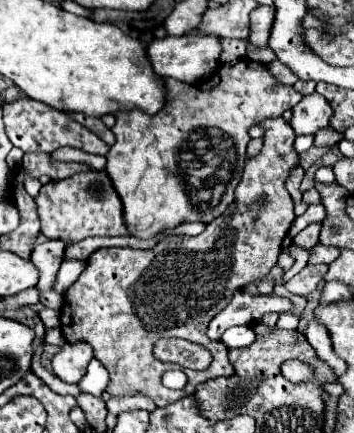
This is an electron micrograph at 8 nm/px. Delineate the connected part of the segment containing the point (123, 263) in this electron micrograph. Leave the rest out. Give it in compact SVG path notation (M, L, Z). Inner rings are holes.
M283 117L265 119L259 127L263 127L267 135L263 137L261 153L251 157L245 165L235 199L239 213L211 221L197 237L171 235L151 251L119 247L97 249L87 259L85 271L67 289L61 307L61 333L65 341L85 341L91 345L97 361L109 371L109 385L105 389L109 395L143 393L157 407L165 407L193 395L199 383L233 373L227 347L221 341L211 341L207 327L211 319L227 307L235 289L263 279L269 273L277 263L283 237L295 219L293 199L285 189L289 171L299 163L299 155L293 149L295 131ZM259 193L267 193L267 209L251 211L251 201L255 201ZM171 337L199 343L213 355L213 363L207 371L183 369L189 381L181 391L161 385L161 375L169 369L177 369L177 365L153 357L155 343Z

